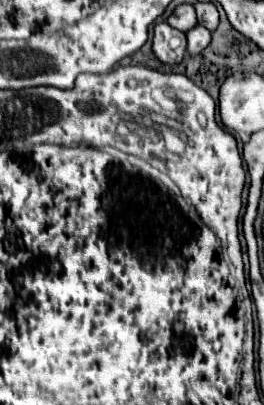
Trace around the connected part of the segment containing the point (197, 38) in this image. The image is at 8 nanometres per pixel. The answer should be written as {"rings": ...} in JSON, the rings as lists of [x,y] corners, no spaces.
{"rings":[[[198,24],[192,30],[188,30],[186,36],[188,36],[188,54],[198,54],[200,50],[204,50],[208,46],[212,34],[210,34],[208,28]]]}

